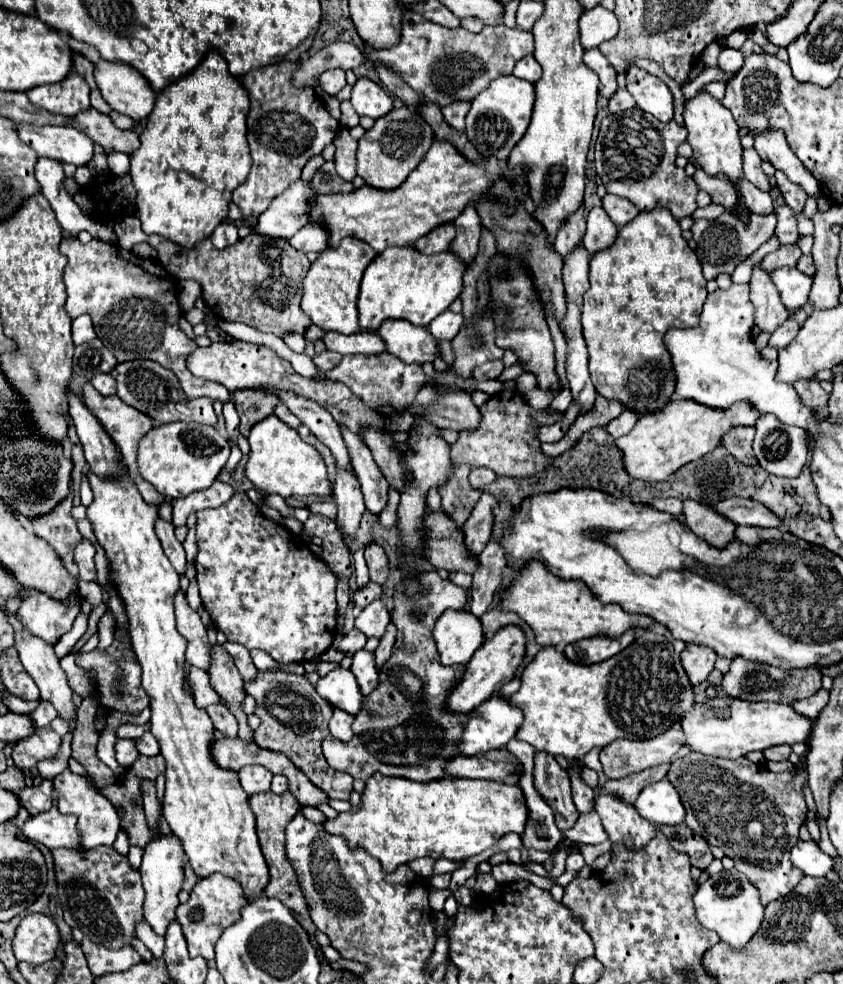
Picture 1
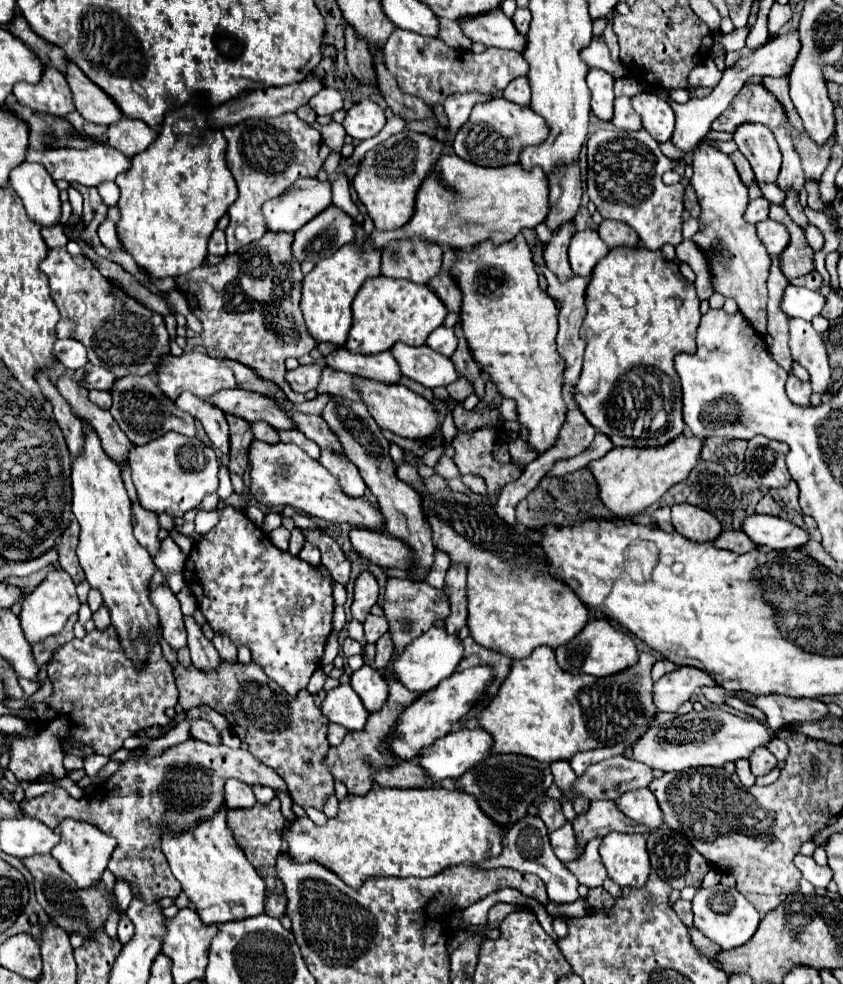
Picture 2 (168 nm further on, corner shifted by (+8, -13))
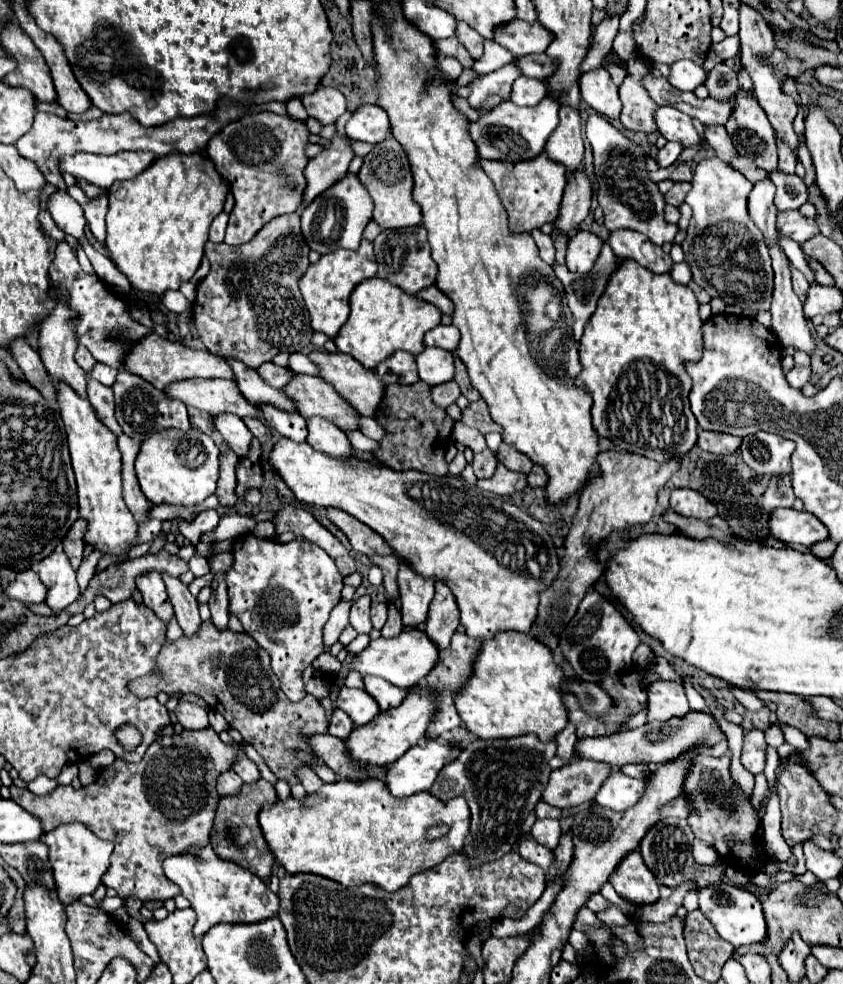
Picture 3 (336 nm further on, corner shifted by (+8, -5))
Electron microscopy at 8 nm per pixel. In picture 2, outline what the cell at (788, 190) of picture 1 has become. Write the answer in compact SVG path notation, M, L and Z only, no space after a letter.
M778 127L776 129L776 141L780 145L780 151L782 151L782 169L780 169L780 175L778 175L778 185L780 189L786 193L788 189L794 189L794 191L802 191L804 189L804 173L802 173L802 165L800 165L800 159L794 151L794 145L792 145L792 139L788 135L788 129L784 127Z

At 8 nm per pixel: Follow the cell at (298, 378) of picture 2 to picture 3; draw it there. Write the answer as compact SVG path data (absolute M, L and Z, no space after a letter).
M274 363L260 365L256 373L260 373L260 377L264 377L264 381L268 381L268 385L272 385L274 389L282 389L292 379L292 373L288 367L276 367Z

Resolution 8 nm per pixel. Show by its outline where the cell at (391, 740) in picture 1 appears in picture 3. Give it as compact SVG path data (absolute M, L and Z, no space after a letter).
M370 555L368 559L382 569L382 573L384 573L384 583L382 583L382 585L384 585L386 593L388 593L392 599L396 599L396 597L398 597L396 575L398 575L398 563L400 563L400 561L398 561L394 555L386 555L386 557L382 557L382 555Z

